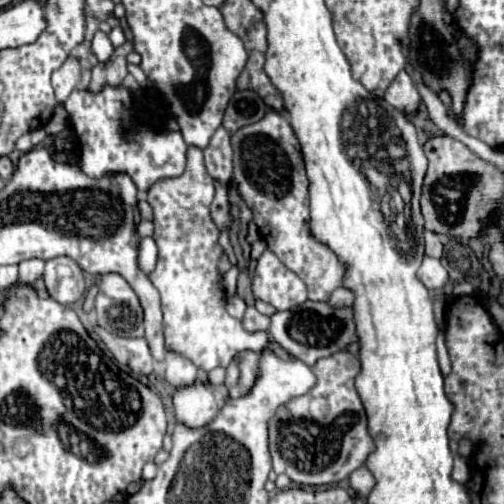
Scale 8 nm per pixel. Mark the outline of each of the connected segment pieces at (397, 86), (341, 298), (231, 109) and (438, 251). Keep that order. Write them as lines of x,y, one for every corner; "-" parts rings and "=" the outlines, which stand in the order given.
401,70
401,72
397,74
397,78
395,78
395,80
389,84
389,88
385,90
385,100
387,100
393,108
397,108
397,110
401,110
401,112
405,112
405,114
415,114
421,98
419,98
419,92
417,92
417,88
413,86
409,74
407,74
405,70
=
337,288
333,292
333,296
329,298
327,302
331,308
345,308
345,306
351,306
353,304
353,292
347,290
347,288
=
237,90
225,110
223,126
229,132
235,132
245,124
255,124
257,120
261,120
265,112
267,106
259,94
255,94
253,90
=
425,230
425,254
433,256
433,258
441,258
441,254
443,254
443,244
441,244
439,236
429,230

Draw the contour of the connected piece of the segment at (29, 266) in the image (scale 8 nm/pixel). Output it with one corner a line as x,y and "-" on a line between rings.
25,260
19,264
19,284
35,284
35,276
41,276
39,260

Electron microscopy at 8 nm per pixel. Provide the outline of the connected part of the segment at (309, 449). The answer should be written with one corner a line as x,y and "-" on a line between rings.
337,350
333,356
317,360
311,368
317,376
317,384
303,396
297,396
277,408
273,420
269,420
269,452
273,458
273,470
277,474
287,474
297,484
319,486
341,482
349,478
353,470
365,464
367,456
373,452
373,438
367,432
367,416
361,398
355,390
355,376
359,374
359,360
349,350

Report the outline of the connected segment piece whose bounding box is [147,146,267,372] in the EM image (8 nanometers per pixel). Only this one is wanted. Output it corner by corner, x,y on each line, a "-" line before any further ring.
187,148
187,168
177,178
157,180
147,192
147,202
153,208
153,240
159,248
159,260
155,270
149,274
149,280
161,294
161,310
163,310
163,332
165,332
165,346
169,350
185,354
205,372
211,372
217,366
229,366
233,356
243,350
263,350
267,346
267,334
255,332
249,334
243,330
241,320
235,320
225,310
225,294
221,290
221,272
219,260
225,250
219,246
219,228
213,224
211,218
211,202
215,196
213,178
207,174
203,164
203,150
201,148

